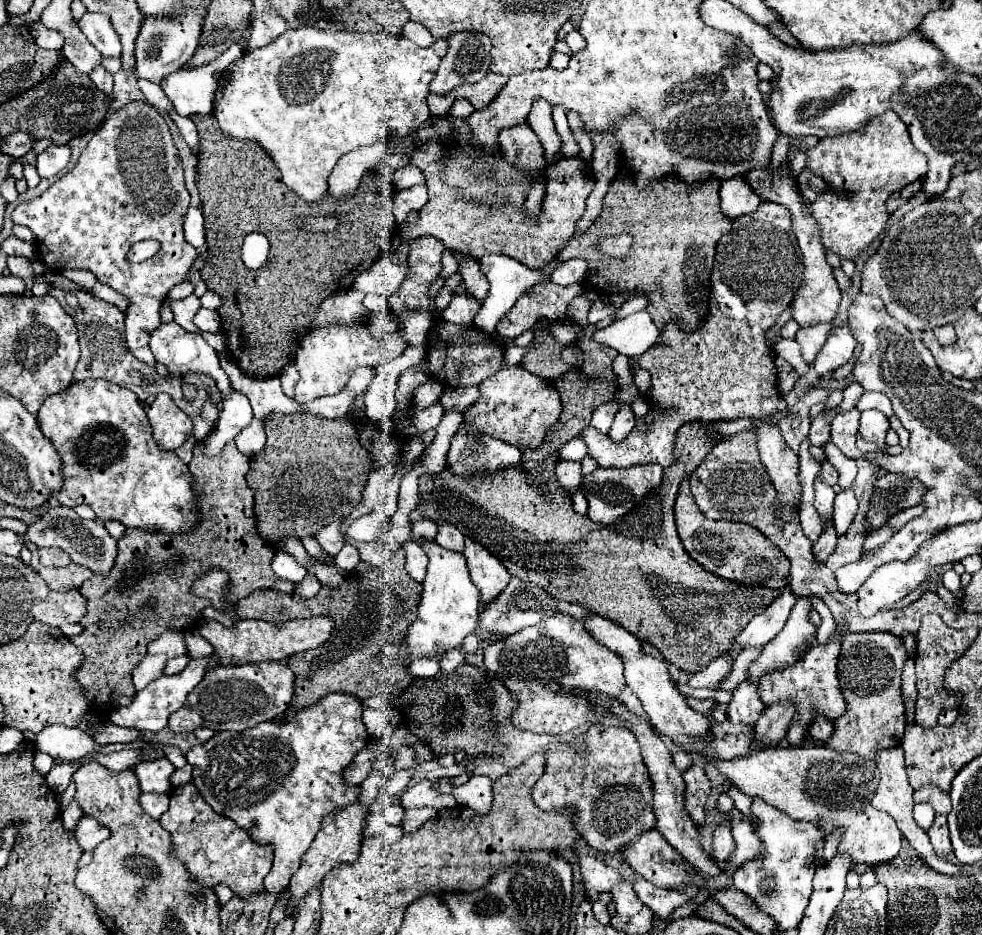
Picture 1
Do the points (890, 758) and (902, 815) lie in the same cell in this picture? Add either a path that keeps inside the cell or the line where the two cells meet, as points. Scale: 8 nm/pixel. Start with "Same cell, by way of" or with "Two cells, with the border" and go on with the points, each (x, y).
Same cell, by way of (903, 786)

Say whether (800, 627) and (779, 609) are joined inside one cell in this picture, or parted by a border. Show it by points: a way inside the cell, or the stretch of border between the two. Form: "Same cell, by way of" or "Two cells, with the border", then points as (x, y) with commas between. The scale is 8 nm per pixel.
Two cells, with the border (765, 646), (768, 642), (775, 640), (775, 637), (779, 636), (780, 630), (783, 630), (783, 627), (787, 624), (791, 609), (795, 606), (798, 598)

